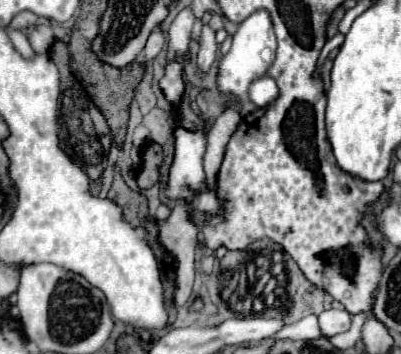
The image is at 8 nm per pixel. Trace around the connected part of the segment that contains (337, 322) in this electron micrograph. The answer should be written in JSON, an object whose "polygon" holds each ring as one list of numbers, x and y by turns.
{"polygon":[[326,310,318,316,324,336,334,336,350,328,350,314,346,310]]}

